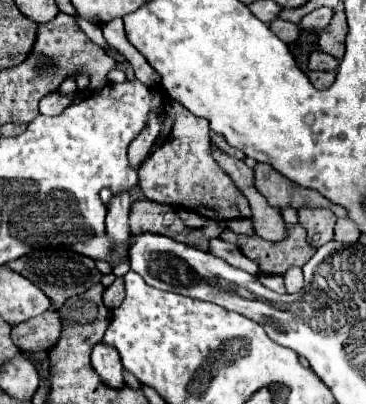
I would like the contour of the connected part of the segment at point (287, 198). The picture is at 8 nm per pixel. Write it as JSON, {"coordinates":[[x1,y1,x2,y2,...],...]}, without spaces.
{"coordinates":[[271,164,267,166,267,202,275,208,301,208,301,206,309,206,309,208,331,208,335,212,337,218,345,218,347,210,343,206,335,206,333,202,329,202,327,198,323,198,319,192,311,190,311,188,303,188,295,182,291,182,289,178,285,178,283,174,279,174]]}

